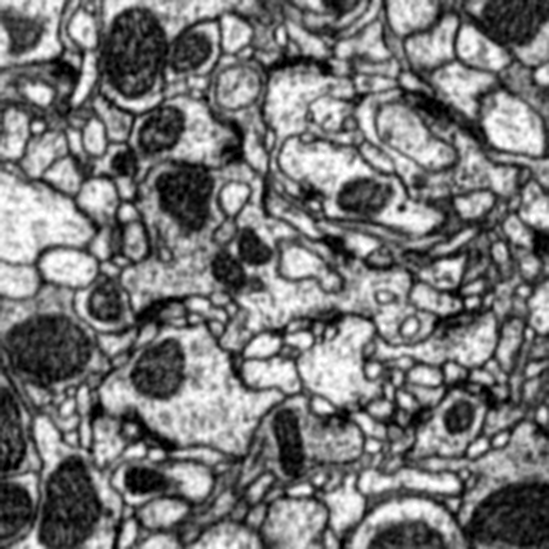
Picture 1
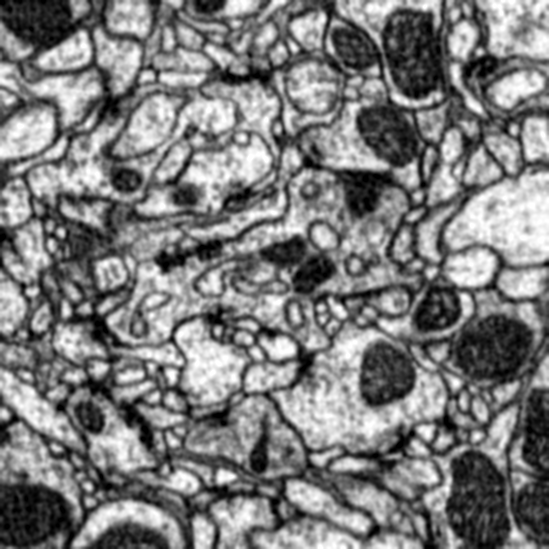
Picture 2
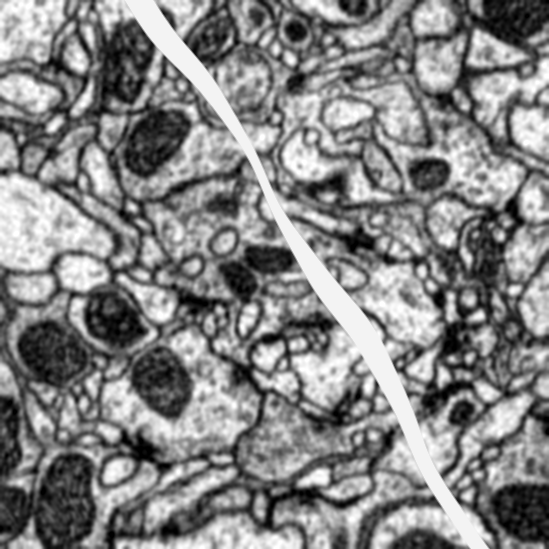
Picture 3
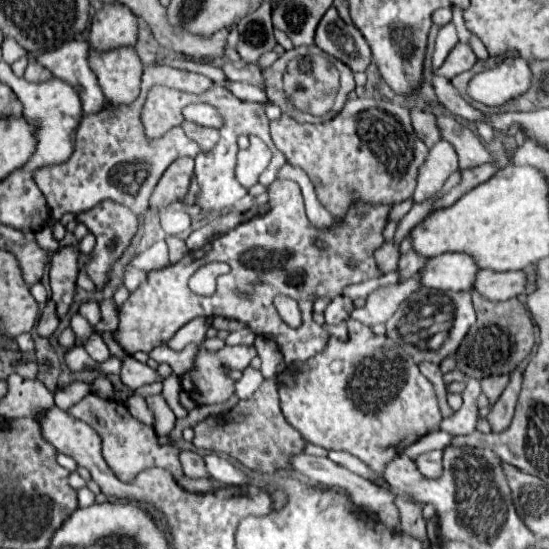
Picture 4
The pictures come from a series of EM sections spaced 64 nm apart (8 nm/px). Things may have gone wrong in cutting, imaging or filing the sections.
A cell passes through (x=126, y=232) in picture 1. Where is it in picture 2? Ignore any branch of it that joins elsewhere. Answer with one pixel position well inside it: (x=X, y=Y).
(x=401, y=250)

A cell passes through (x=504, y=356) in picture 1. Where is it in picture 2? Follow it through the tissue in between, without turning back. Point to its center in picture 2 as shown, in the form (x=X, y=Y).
(x=42, y=319)

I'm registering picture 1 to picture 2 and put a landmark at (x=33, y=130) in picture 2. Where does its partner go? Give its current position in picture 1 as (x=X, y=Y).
(x=515, y=130)

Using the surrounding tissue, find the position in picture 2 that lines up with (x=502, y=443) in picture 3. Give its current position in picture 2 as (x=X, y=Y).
(x=50, y=446)

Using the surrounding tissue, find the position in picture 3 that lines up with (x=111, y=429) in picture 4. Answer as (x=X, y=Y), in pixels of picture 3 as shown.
(x=442, y=426)

